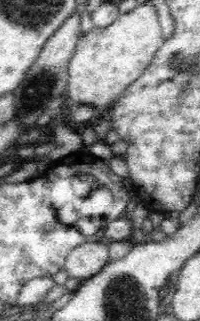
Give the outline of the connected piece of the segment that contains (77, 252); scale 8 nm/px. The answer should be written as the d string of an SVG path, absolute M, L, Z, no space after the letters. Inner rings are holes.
M106 237L78 245L67 257L66 270L71 277L82 280L98 273L110 261L110 246Z

